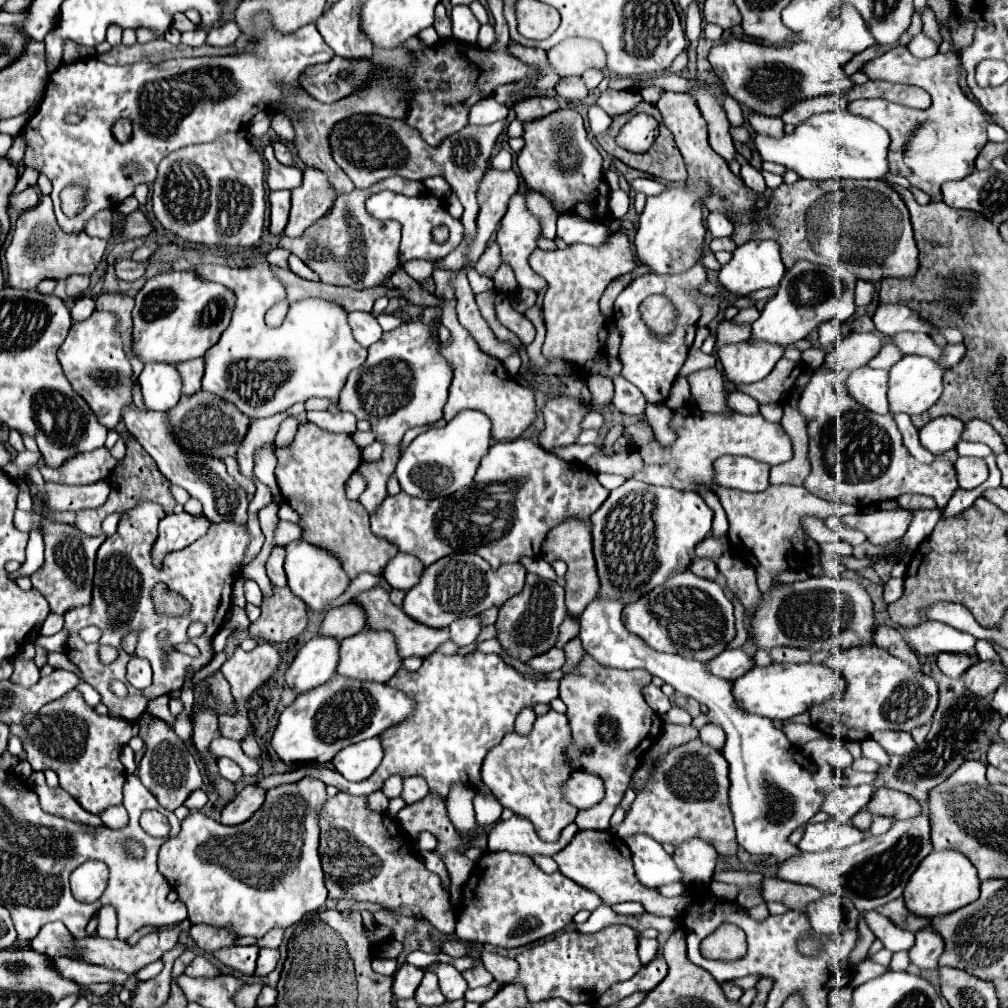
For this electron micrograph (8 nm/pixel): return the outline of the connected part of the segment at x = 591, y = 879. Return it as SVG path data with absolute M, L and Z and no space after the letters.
M578 831L572 843L564 847L560 855L554 855L554 861L558 863L562 875L572 879L580 887L596 893L606 905L614 905L622 901L636 901L648 913L674 919L682 915L686 905L694 899L692 893L690 893L690 899L666 899L658 889L644 887L634 875L632 857L630 857L628 847L624 845L624 839L620 839L616 833L610 833L610 831Z

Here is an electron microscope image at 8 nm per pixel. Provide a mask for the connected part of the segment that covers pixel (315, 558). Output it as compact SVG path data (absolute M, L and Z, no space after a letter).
M290 541L288 545L284 545L284 549L286 549L284 571L288 575L288 587L292 589L292 593L298 599L302 599L306 603L306 607L312 611L316 611L316 613L328 611L330 603L336 597L340 597L350 583L340 561L334 555L330 555L328 551L322 551L306 541Z

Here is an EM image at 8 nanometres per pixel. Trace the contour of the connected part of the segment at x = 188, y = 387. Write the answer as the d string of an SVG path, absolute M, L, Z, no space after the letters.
M192 359L188 363L176 365L180 377L182 377L182 395L194 395L200 391L200 379L204 375L204 361Z

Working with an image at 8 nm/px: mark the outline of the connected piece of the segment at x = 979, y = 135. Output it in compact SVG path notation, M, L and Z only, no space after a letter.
M956 17L950 19L950 33L954 47L948 53L936 53L930 59L916 59L906 47L894 47L882 57L864 65L864 73L872 79L882 79L890 83L908 83L926 89L932 97L932 105L926 111L908 109L884 99L858 99L848 105L848 111L854 115L862 115L884 129L890 131L890 151L888 151L888 167L892 175L902 175L910 181L912 187L922 189L932 199L940 197L940 187L946 181L958 181L972 173L972 165L976 155L988 143L986 113L970 101L960 85L960 47L972 43L974 27L972 23L960 23Z

